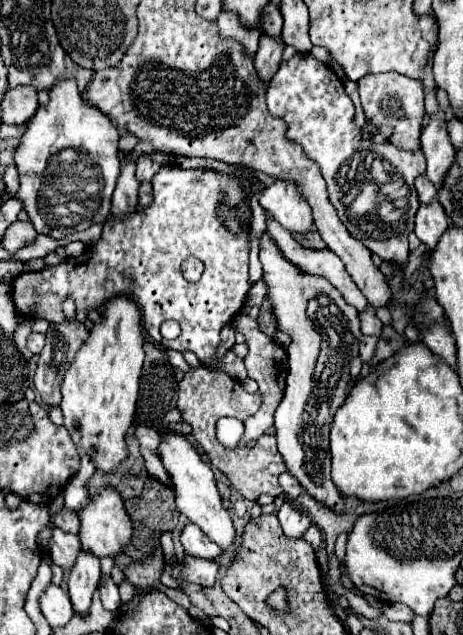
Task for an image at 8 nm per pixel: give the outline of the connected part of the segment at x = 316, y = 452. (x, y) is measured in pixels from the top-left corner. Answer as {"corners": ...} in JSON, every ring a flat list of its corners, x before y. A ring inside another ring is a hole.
{"corners":[[269,234,261,236,263,280,267,282,267,294,275,310,279,330,291,336,289,344,289,374,285,396,275,412,275,436,279,452,287,464,287,470,301,482,301,486,319,502,345,512,339,490,331,480,331,452,329,430,335,412,345,402,349,392,349,362,359,356,359,320,357,310,345,302,341,292,329,284,323,276,309,276,299,272,279,252],[309,302,321,302,321,310,307,310]]}

